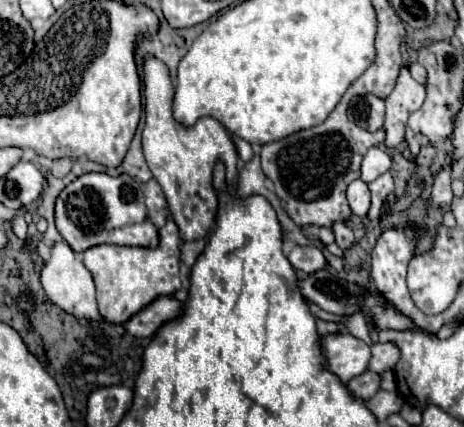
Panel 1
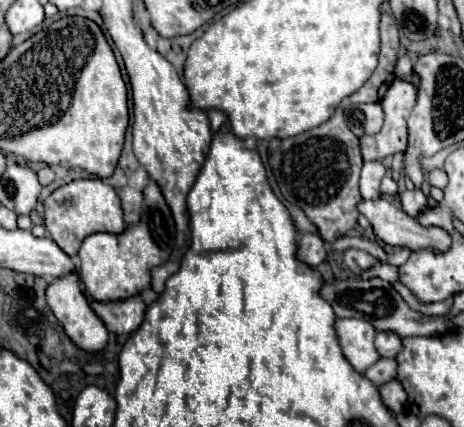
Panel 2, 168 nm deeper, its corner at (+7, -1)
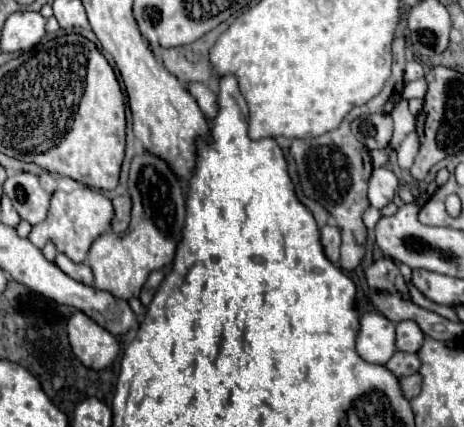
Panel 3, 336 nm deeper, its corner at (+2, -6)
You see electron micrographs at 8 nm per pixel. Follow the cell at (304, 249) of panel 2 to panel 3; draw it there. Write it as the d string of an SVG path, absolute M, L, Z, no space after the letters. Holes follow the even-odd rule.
M325 225L321 229L321 245L323 245L323 251L325 251L325 257L337 265L339 261L339 243L341 243L341 237L339 237L339 231L337 227L333 225Z

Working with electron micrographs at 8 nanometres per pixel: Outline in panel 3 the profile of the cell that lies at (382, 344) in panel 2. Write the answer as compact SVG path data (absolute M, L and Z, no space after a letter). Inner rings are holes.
M401 321L397 323L397 339L395 345L399 351L405 353L417 353L423 343L423 331L417 327L415 321Z

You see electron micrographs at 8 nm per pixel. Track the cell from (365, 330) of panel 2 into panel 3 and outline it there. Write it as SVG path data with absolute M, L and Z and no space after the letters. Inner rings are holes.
M363 313L359 323L357 353L367 363L385 365L395 353L395 323L379 313Z

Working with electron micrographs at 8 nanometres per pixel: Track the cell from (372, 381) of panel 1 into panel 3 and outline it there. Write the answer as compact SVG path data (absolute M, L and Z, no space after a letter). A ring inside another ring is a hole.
M397 351L397 353L389 359L389 363L385 363L385 367L387 367L389 371L393 371L393 375L395 375L397 379L417 373L419 365L421 365L421 363L419 363L419 357L417 357L415 353L403 353L403 351Z

